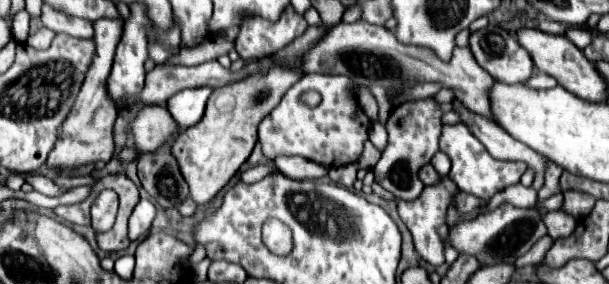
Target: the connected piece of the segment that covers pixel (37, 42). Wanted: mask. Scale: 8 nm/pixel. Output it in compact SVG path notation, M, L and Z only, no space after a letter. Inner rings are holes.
M40 28L36 34L28 36L26 44L32 46L32 48L36 48L36 50L46 50L46 48L50 48L52 40L54 40L54 32L48 30L48 28Z

